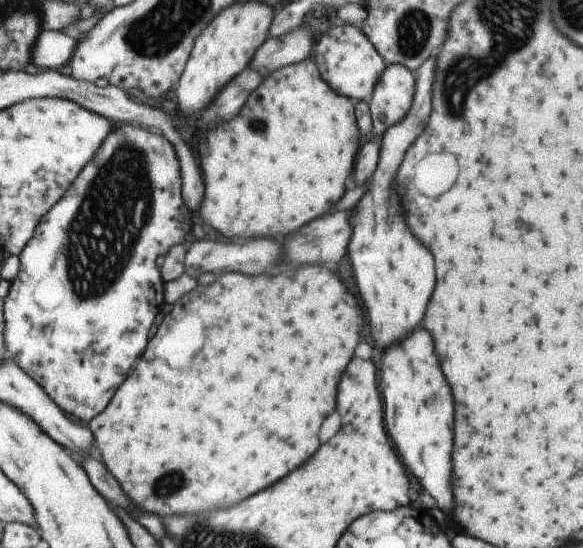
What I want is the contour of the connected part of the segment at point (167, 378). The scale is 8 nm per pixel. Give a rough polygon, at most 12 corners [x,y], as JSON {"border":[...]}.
{"border":[[319,264],[168,306],[89,422],[138,511],[225,508],[317,430],[363,314]]}

